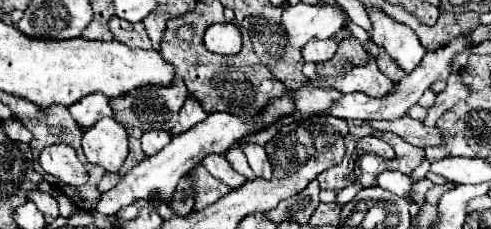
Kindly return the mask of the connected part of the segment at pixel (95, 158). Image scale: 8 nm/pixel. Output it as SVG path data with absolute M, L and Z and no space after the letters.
M101 118L83 134L83 154L91 164L117 174L127 158L127 132L115 118Z

